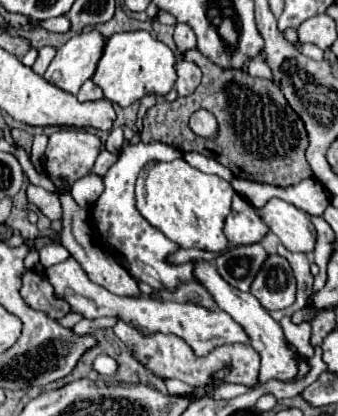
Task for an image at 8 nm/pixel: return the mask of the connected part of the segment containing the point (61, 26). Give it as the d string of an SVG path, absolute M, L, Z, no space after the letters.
M52 17L52 19L48 19L46 23L44 23L44 21L40 21L38 25L40 25L40 27L44 27L46 31L58 31L58 33L66 33L66 31L68 31L68 27L70 27L70 23L68 23L68 19L66 19L66 17Z

